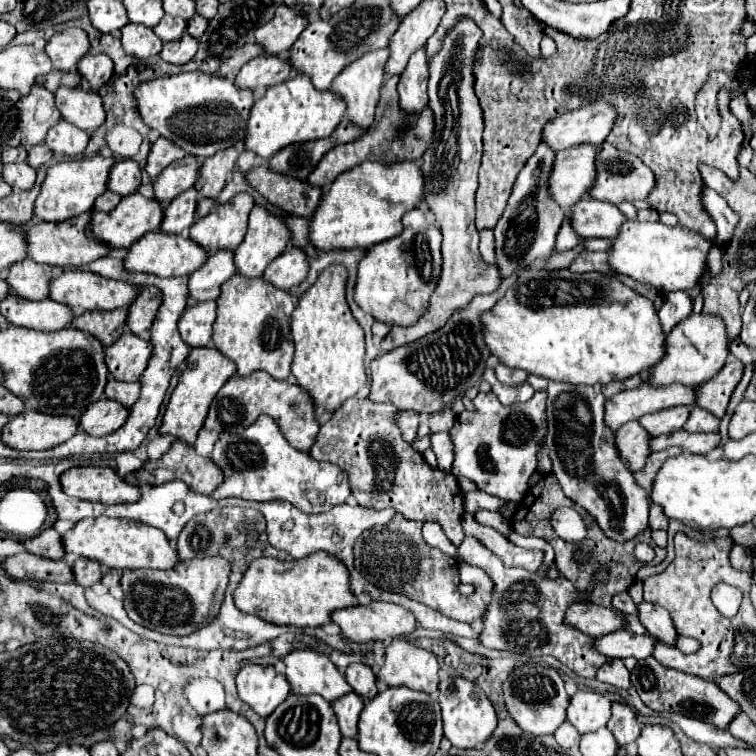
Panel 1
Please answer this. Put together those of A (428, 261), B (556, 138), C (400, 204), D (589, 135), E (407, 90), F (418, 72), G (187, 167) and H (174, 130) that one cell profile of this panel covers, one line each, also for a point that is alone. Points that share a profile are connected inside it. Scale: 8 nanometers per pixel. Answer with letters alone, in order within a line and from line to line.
A
B D
C
E F
G
H

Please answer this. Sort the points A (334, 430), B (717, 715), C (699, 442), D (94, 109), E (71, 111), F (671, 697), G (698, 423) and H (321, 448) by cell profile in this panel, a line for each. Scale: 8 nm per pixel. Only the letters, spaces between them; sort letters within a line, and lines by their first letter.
A H
B F
C
D E
G

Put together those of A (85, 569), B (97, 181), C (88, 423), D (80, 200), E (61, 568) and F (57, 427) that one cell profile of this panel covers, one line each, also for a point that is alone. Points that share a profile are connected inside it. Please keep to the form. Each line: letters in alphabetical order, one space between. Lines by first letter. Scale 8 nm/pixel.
A
B D
C
E
F

